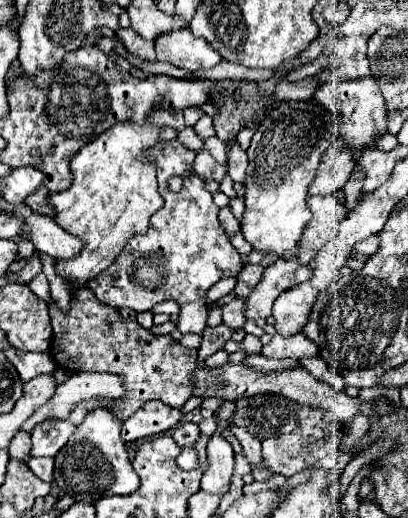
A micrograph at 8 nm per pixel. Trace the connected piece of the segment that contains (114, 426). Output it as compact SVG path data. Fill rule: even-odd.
M96 406L86 414L82 424L76 426L76 432L68 444L56 454L54 478L56 484L76 498L76 502L96 502L104 496L114 494L132 494L138 486L138 474L132 470L126 444L120 436L122 420L112 414L106 406Z

